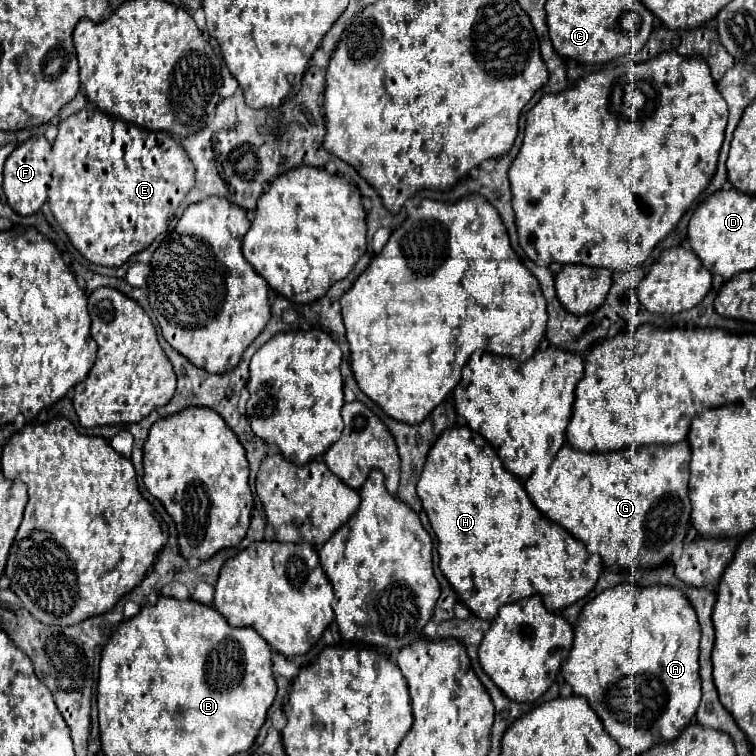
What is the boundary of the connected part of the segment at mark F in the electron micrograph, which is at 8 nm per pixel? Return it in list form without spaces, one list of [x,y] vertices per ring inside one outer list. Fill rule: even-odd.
[[[33,136],[21,146],[17,146],[11,156],[5,162],[5,180],[3,180],[3,190],[7,196],[9,206],[13,212],[19,216],[31,216],[41,210],[41,206],[47,202],[47,188],[51,182],[51,144],[43,136]]]

